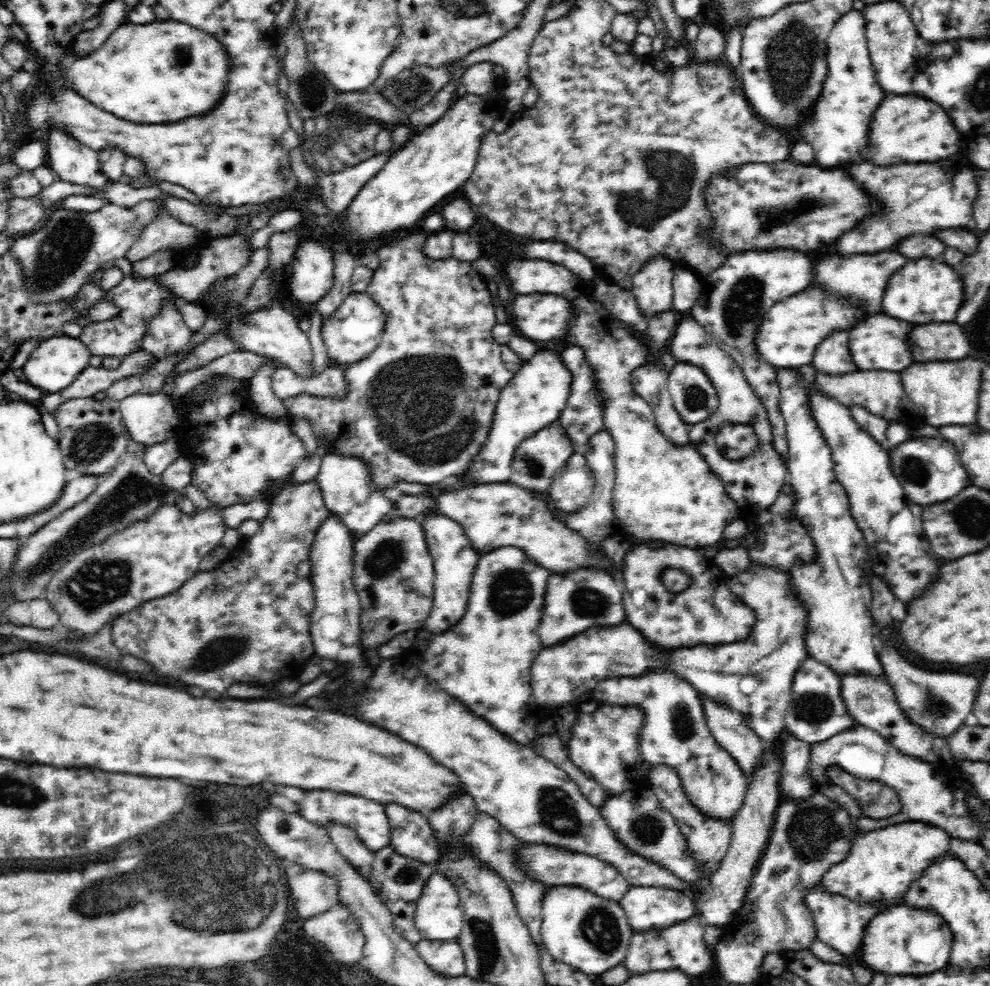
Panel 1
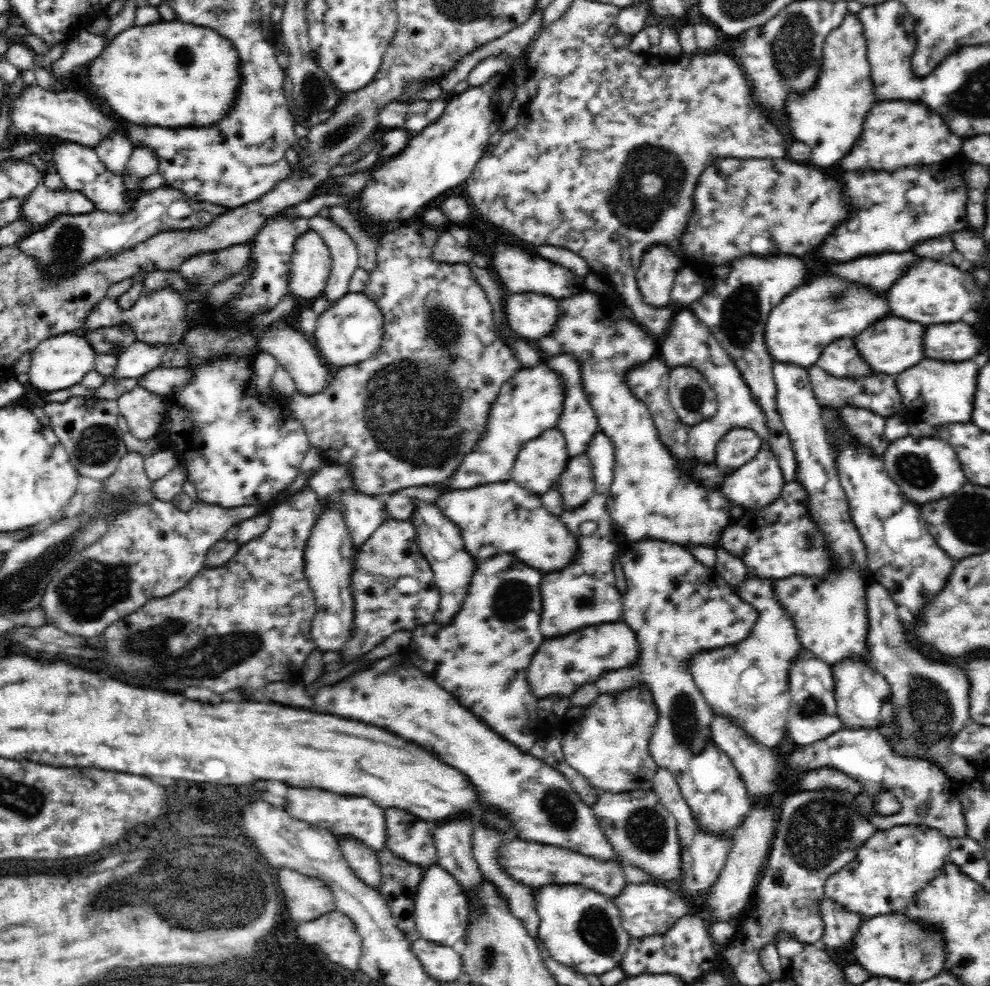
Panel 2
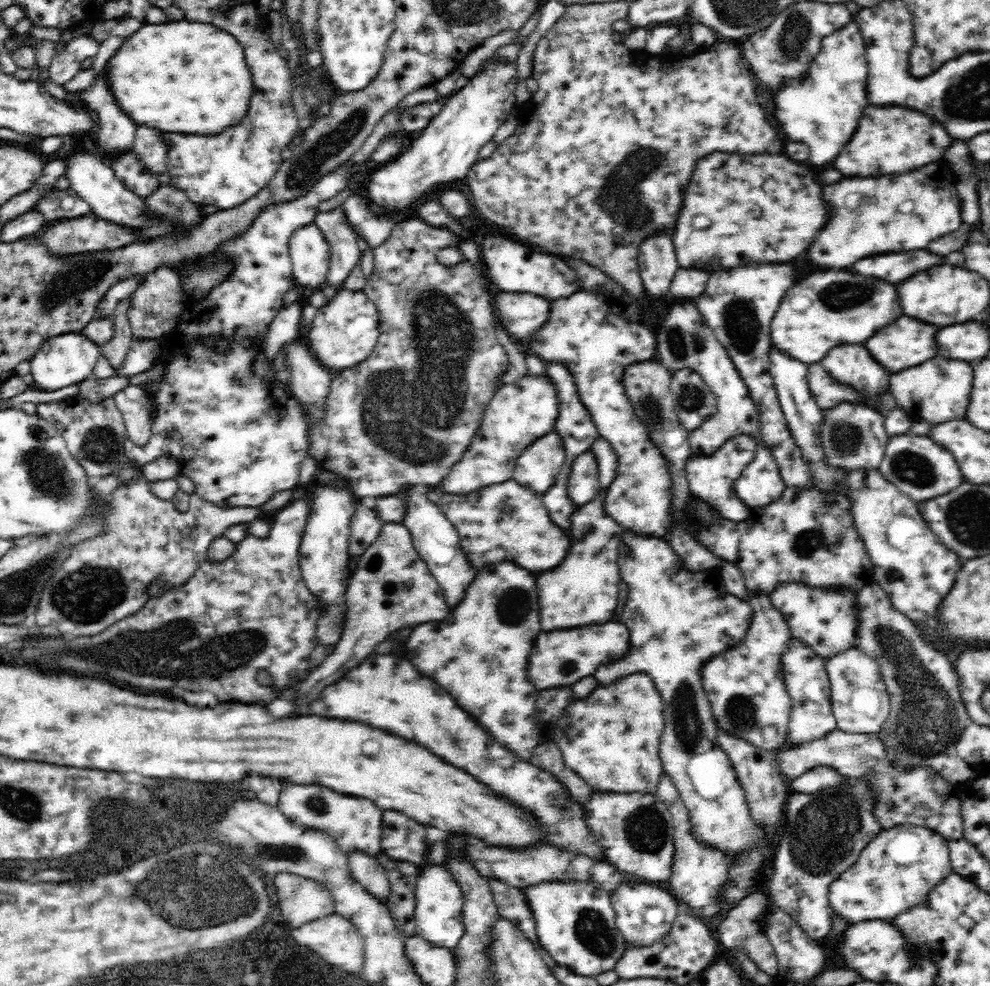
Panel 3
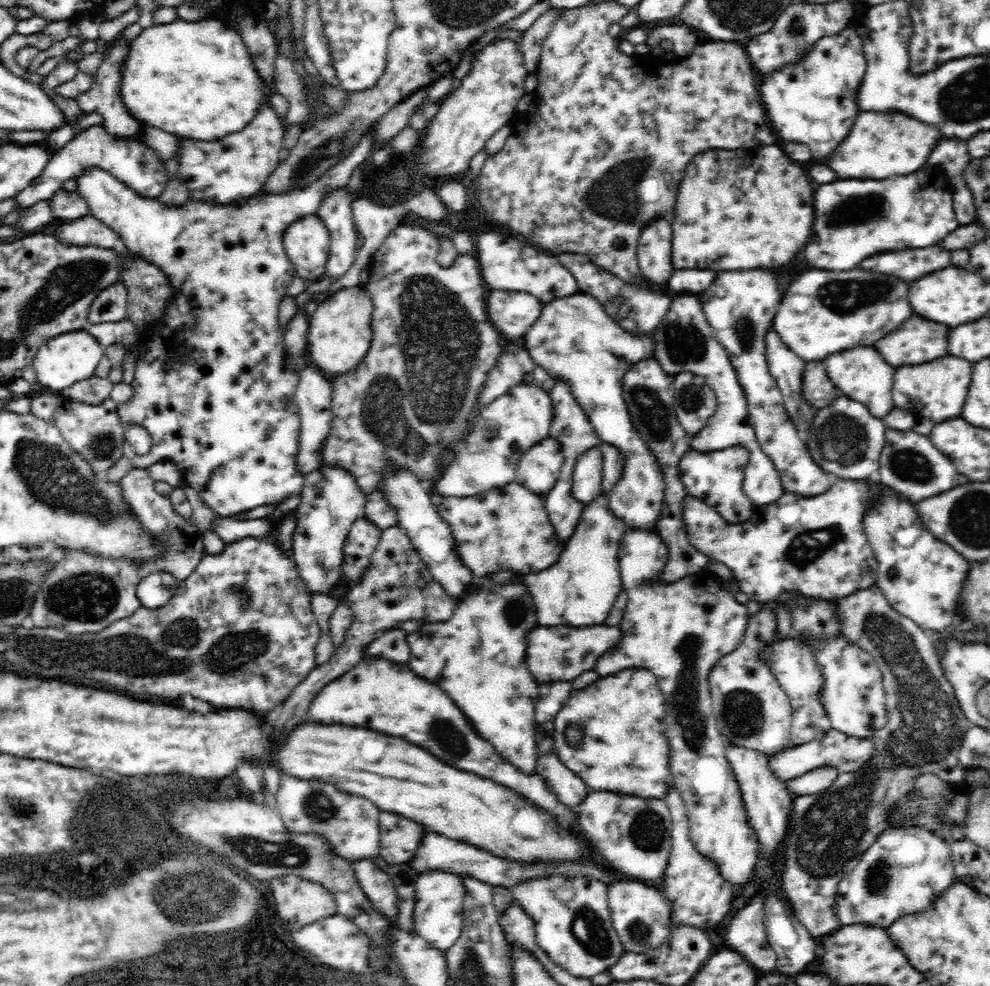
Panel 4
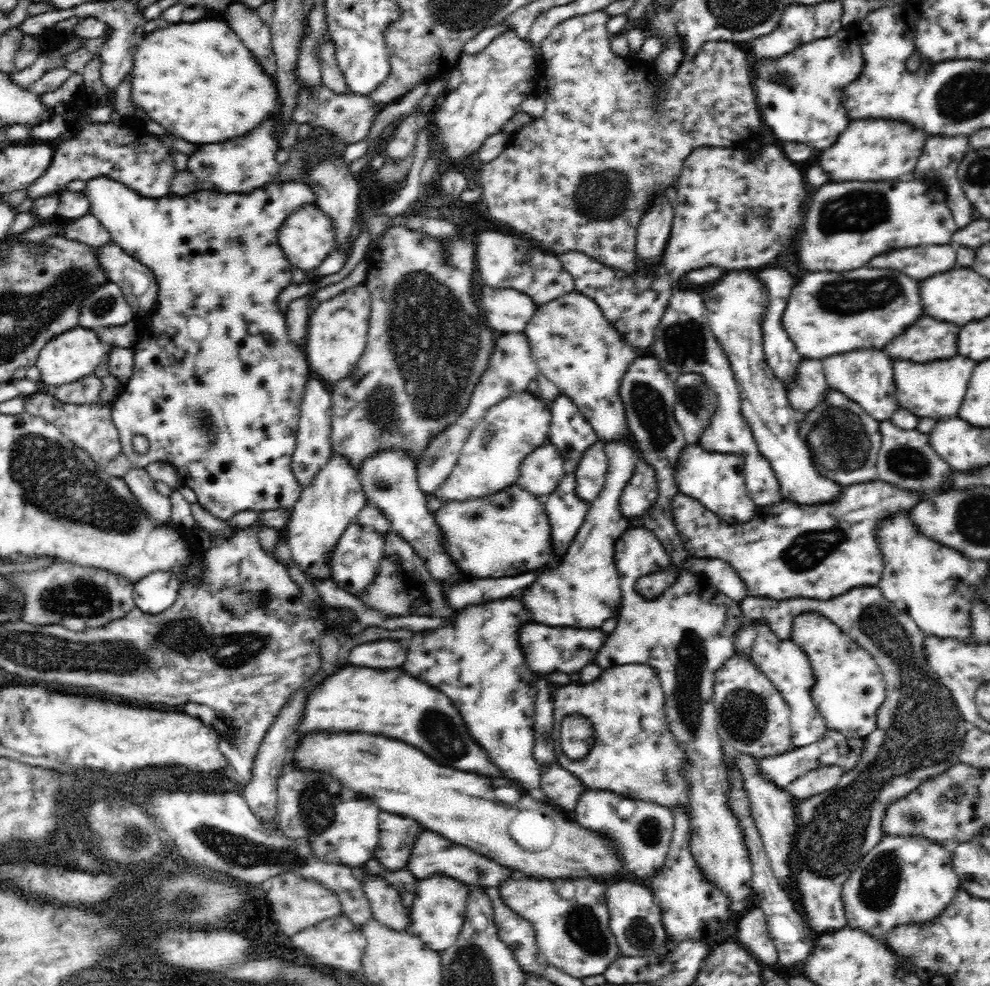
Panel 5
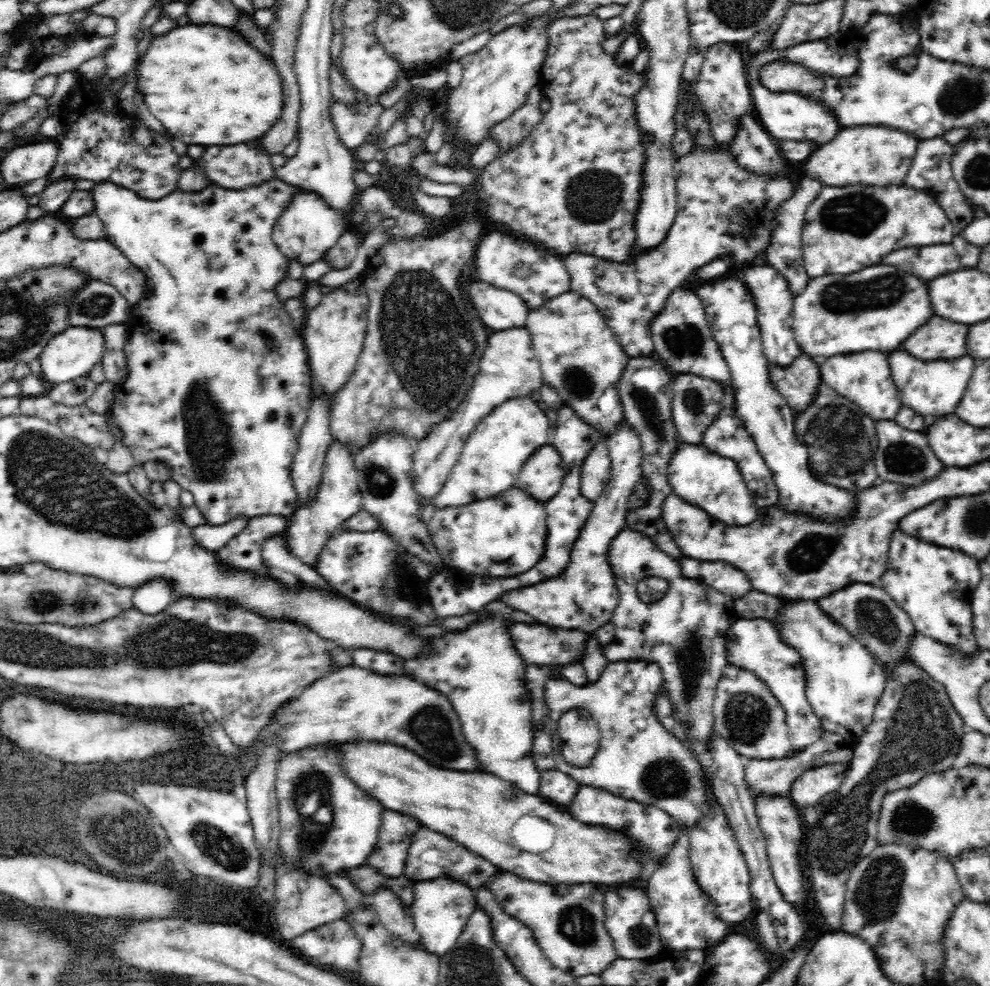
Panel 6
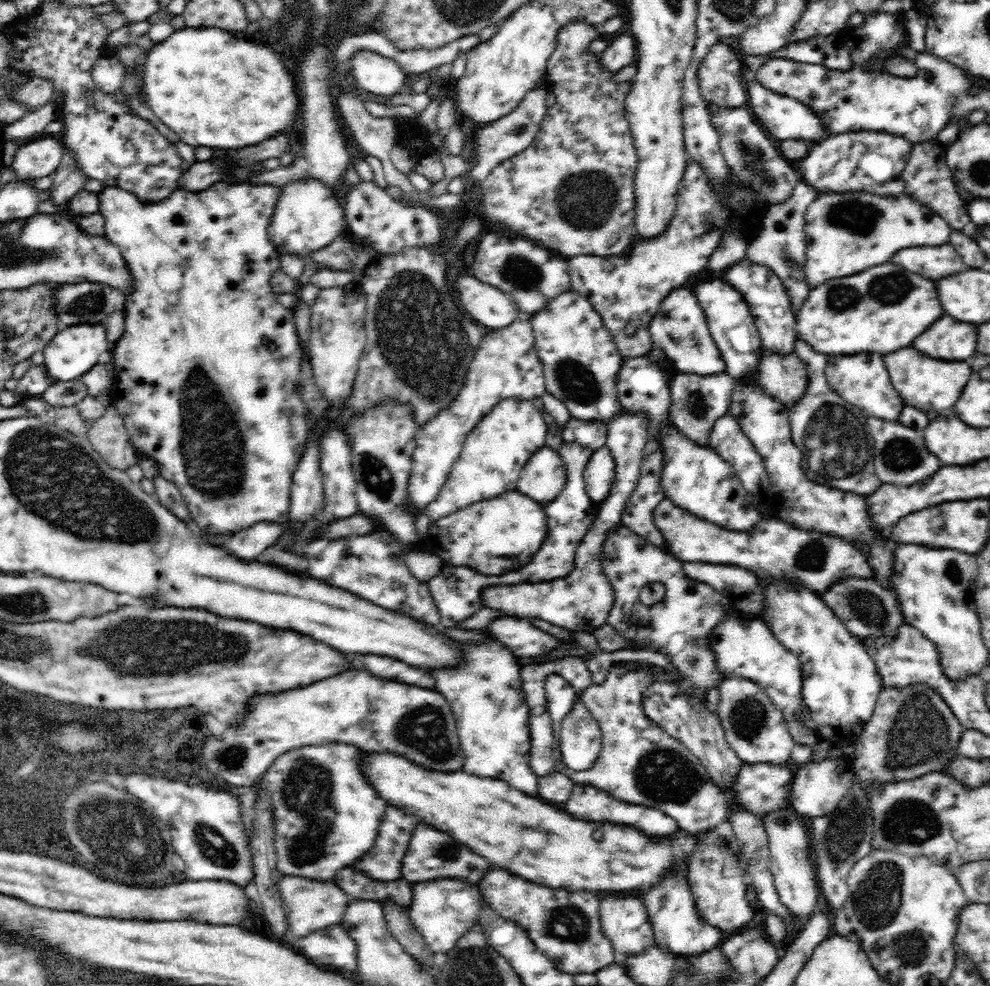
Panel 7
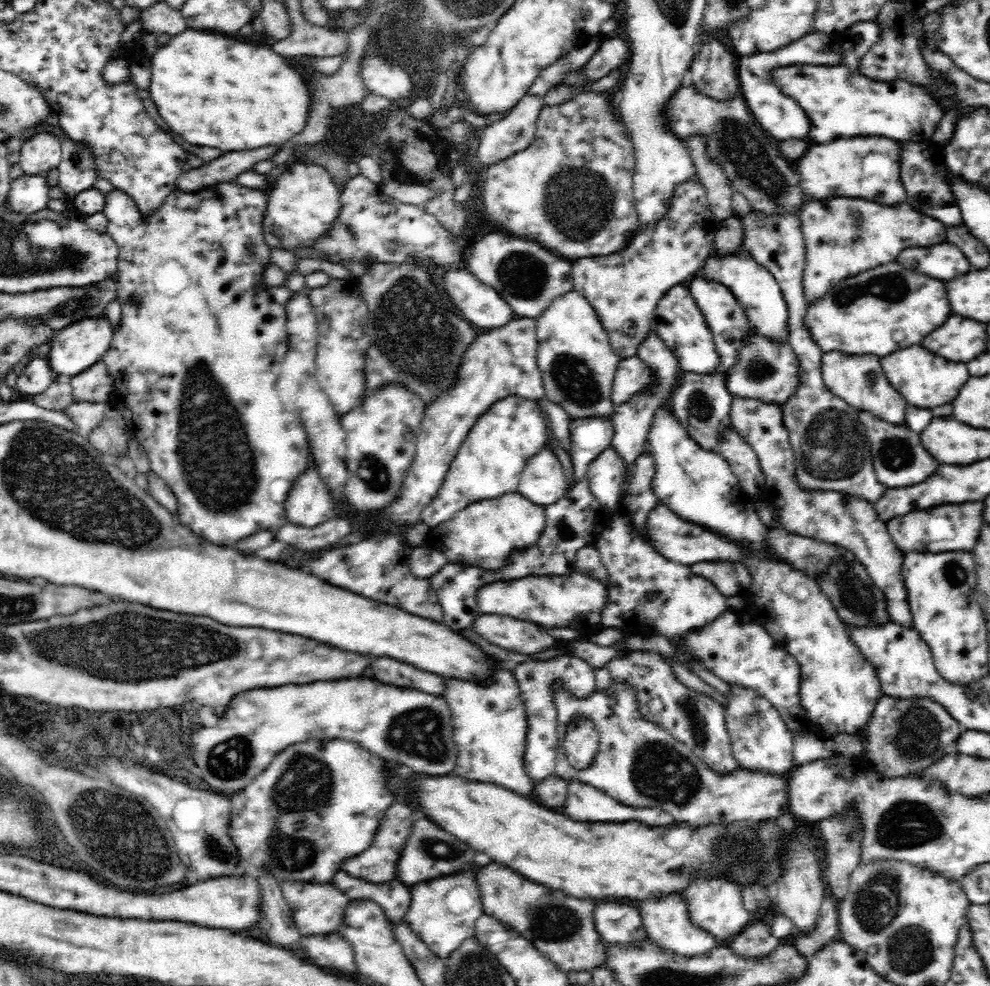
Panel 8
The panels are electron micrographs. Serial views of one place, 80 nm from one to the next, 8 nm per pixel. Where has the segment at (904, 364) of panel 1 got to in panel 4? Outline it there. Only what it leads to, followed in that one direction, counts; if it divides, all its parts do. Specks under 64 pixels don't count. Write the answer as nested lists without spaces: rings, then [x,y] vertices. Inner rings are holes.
[[[915,314],[874,347],[895,369],[902,364],[919,365],[949,354],[948,330]]]

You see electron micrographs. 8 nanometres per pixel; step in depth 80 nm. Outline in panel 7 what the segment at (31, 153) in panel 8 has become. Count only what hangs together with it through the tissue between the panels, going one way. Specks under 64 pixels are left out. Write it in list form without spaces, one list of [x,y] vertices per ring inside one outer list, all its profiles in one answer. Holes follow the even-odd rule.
[[[38,135],[17,148],[11,166],[17,179],[39,179],[52,175],[61,162],[62,143],[60,136]]]

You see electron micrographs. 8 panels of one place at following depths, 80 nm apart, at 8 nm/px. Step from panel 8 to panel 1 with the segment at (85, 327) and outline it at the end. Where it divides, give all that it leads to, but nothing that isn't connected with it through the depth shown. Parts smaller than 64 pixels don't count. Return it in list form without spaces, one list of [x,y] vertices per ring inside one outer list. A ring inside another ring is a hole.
[[[62,334],[41,340],[30,354],[28,362],[21,368],[25,376],[24,381],[41,389],[45,394],[60,392],[68,388],[85,368],[90,367],[92,355],[90,349],[78,337]]]

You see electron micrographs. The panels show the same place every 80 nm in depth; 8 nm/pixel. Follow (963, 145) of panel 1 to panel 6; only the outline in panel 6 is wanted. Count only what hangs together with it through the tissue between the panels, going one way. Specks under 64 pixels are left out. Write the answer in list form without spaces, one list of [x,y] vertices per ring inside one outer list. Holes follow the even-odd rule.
[[[860,126],[860,128],[846,128],[840,130],[832,142],[818,146],[810,158],[804,162],[804,172],[810,178],[820,180],[824,186],[848,186],[848,184],[862,184],[886,188],[905,184],[906,172],[912,164],[912,158],[916,154],[916,144],[920,140],[908,138],[908,134],[902,134],[898,130],[890,130],[888,126]]]

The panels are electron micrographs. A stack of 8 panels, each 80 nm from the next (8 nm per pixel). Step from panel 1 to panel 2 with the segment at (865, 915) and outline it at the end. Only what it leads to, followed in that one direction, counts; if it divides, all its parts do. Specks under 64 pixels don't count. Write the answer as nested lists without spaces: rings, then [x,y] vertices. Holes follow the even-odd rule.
[[[828,897],[821,900],[821,911],[826,932],[820,944],[833,949],[852,948],[853,937],[864,920],[850,911],[846,912],[844,907],[834,905]]]

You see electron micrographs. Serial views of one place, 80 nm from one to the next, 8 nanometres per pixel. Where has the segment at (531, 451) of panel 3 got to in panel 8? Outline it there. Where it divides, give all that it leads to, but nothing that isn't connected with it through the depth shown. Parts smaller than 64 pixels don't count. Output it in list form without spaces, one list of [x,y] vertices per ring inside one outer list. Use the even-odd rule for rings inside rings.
[[[545,448],[531,458],[522,472],[517,492],[544,508],[565,496],[566,478],[555,452]]]

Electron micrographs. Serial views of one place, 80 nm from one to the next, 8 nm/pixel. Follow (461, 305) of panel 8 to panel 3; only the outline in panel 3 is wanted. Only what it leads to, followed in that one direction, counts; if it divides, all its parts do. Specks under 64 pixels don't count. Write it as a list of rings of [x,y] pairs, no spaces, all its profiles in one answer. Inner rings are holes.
[[[494,292],[492,300],[494,316],[504,330],[516,339],[530,336],[546,322],[550,302],[534,294],[510,294]]]

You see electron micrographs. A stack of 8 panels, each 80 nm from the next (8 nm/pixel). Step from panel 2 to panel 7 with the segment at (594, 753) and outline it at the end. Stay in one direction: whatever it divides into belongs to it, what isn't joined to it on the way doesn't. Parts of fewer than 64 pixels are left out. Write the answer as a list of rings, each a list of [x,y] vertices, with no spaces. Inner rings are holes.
[[[612,664],[604,683],[592,684],[578,694],[564,677],[548,676],[545,695],[554,730],[558,731],[562,720],[574,710],[576,703],[582,703],[598,721],[602,733],[601,751],[592,768],[572,770],[557,753],[555,770],[577,784],[592,785],[618,800],[661,810],[671,816],[681,830],[691,834],[728,822],[734,811],[748,811],[764,818],[777,810],[790,808],[790,789],[800,765],[743,763],[730,784],[724,788],[714,784],[705,766],[691,750],[646,717],[642,692],[650,680],[652,677],[648,671],[630,671],[626,665]]]

